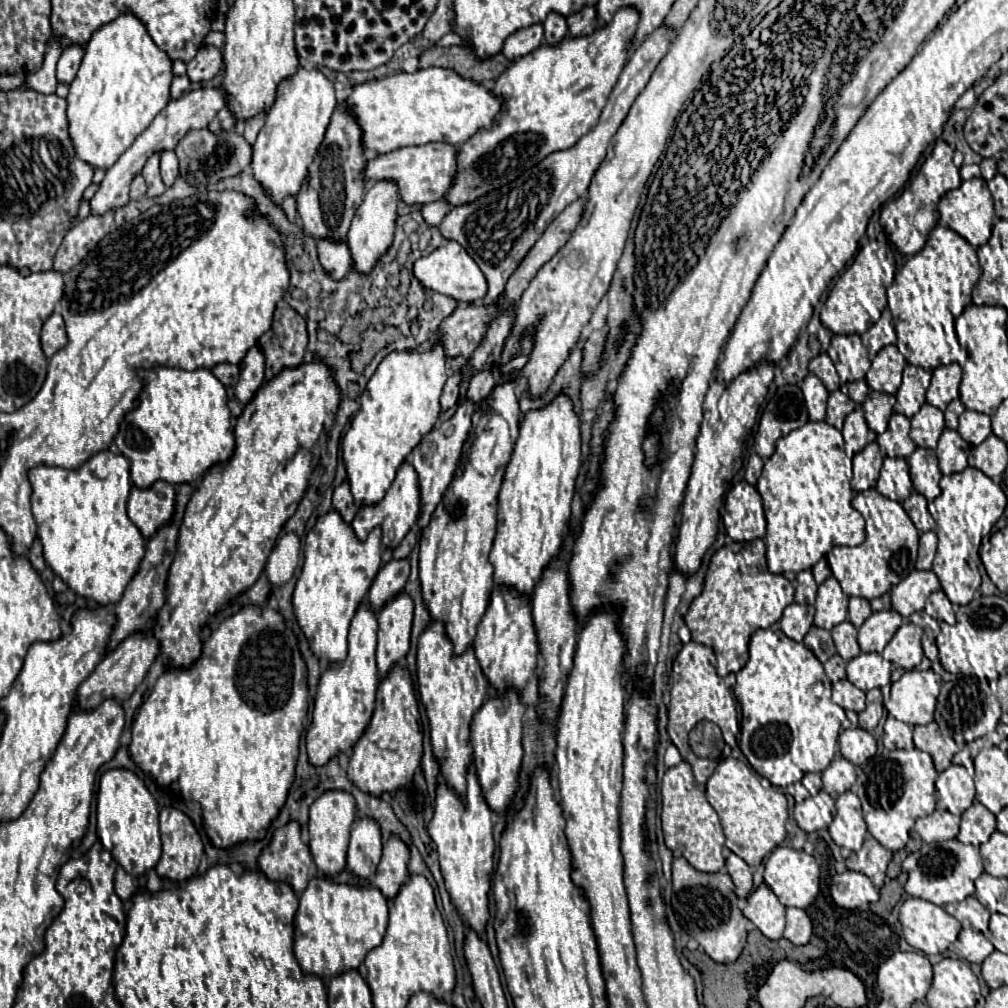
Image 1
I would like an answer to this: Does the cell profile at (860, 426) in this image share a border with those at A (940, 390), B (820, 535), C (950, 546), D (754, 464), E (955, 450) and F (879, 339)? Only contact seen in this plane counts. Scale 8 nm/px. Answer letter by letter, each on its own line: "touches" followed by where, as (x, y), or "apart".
A: apart
B: touches (843, 446)
C: apart
D: apart
E: apart
F: apart

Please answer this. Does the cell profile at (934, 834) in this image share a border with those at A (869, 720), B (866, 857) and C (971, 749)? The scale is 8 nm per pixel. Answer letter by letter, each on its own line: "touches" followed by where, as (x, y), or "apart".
A: apart
B: apart
C: apart

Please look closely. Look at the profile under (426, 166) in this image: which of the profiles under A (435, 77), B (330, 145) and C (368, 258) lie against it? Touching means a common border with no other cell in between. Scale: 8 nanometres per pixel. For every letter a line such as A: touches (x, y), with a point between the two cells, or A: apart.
A: touches (420, 145)
B: touches (365, 171)
C: touches (390, 179)

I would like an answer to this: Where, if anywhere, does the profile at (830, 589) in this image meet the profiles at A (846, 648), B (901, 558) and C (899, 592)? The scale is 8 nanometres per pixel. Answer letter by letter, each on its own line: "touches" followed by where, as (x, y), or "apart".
A: touches (838, 623)
B: touches (840, 585)
C: apart

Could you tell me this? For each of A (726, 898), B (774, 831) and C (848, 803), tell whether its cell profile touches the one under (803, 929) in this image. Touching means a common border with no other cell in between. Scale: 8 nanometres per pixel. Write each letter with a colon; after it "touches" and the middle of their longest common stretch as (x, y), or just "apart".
A: apart
B: apart
C: apart

